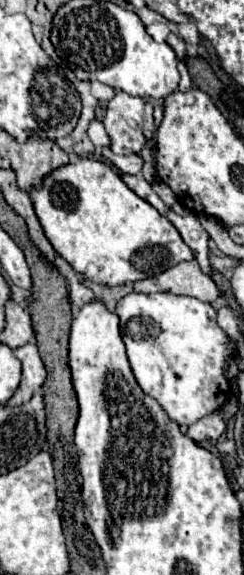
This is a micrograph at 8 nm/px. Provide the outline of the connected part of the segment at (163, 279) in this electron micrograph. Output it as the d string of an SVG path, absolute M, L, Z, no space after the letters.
M195 259L181 261L175 267L155 277L135 283L135 293L157 293L157 291L167 291L173 295L187 295L187 297L201 299L205 303L213 303L219 297L217 285L207 273L201 271Z

